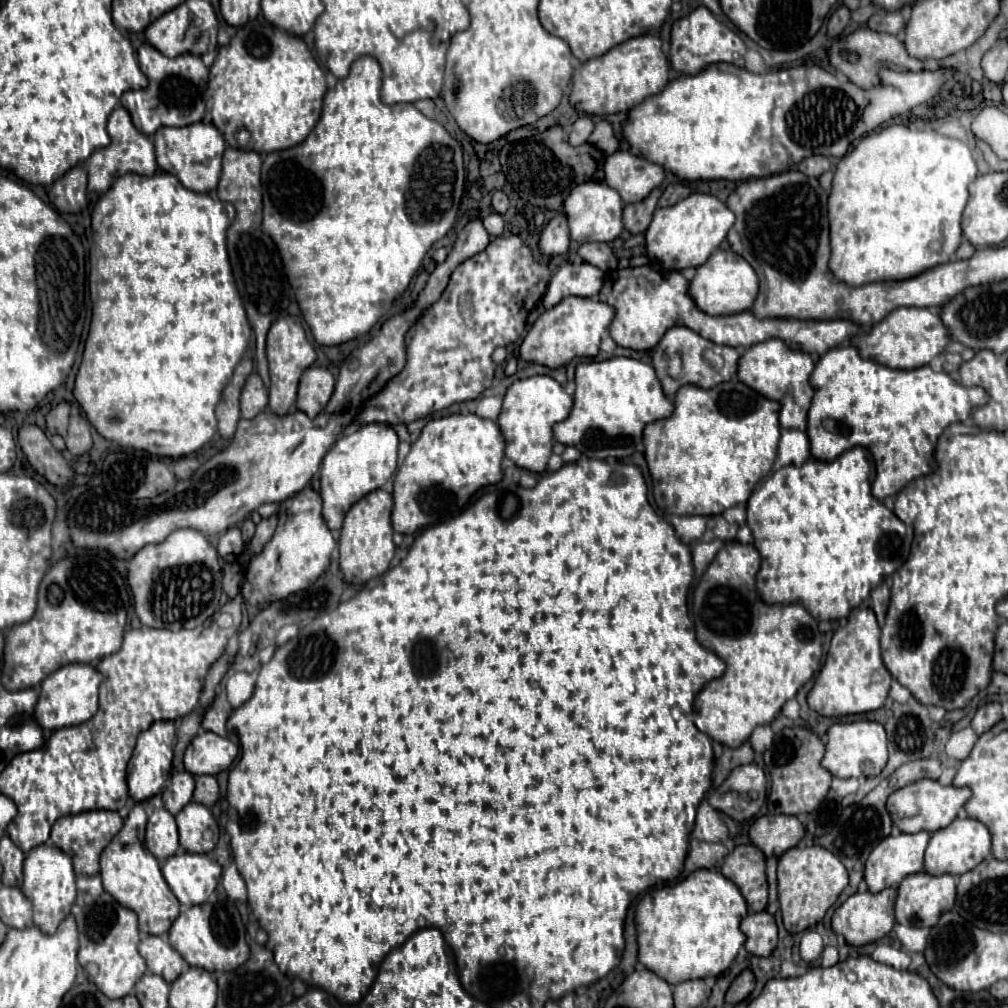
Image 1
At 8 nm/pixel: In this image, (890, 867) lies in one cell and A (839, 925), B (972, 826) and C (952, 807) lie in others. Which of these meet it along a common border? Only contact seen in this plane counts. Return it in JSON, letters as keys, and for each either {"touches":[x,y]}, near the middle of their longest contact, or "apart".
{"A":{"touches":[881,890]},"B":{"touches":[925,852]},"C":{"touches":[916,831]}}

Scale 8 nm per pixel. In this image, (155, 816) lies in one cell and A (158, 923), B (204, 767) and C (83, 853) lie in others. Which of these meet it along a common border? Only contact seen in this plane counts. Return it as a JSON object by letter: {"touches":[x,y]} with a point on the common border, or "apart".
{"A":{"touches":[152,854]},"B":"apart","C":"apart"}

